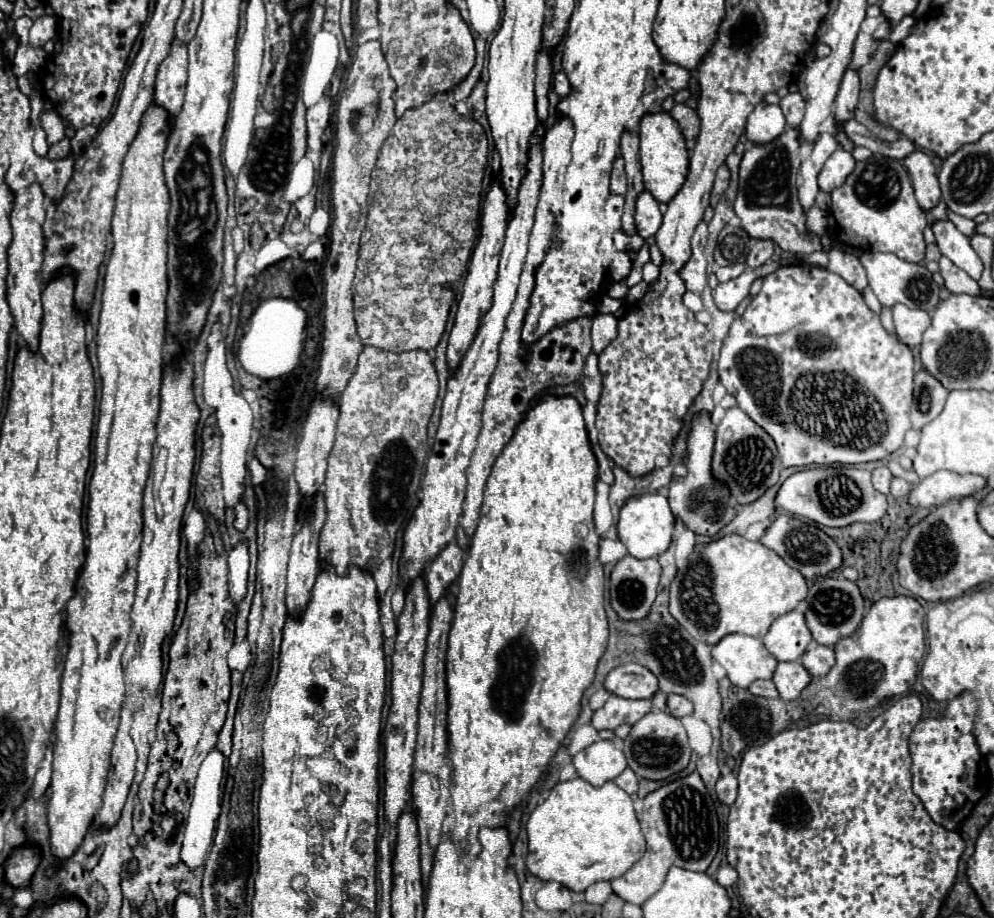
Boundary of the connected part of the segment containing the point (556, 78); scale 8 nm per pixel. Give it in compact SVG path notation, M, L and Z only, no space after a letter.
M559 71L559 73L553 75L553 91L555 91L559 97L569 95L571 83L569 83L569 79L567 79L567 75L565 75L563 71Z

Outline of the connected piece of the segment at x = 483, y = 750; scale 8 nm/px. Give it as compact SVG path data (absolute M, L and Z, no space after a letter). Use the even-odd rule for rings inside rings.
M545 395L535 403L525 419L517 425L517 431L513 433L511 441L505 445L503 453L497 457L493 471L487 479L485 487L485 501L481 507L481 519L477 525L475 535L471 537L471 547L465 559L465 565L461 569L461 575L457 579L457 591L455 591L455 617L449 631L449 649L447 649L447 693L449 693L449 765L453 767L453 779L449 787L449 803L447 803L447 815L445 823L441 827L441 841L447 841L451 831L451 841L459 853L465 865L471 865L473 857L481 851L481 845L477 841L479 827L499 827L507 823L511 807L519 805L531 787L539 781L539 777L545 773L547 763L557 753L561 741L565 739L567 731L579 717L581 709L581 695L591 685L597 669L597 661L601 659L605 647L607 647L607 615L603 609L603 565L597 557L599 541L601 537L595 533L593 523L593 503L595 503L595 483L599 475L597 457L591 449L585 419L581 413L581 405L573 395Z

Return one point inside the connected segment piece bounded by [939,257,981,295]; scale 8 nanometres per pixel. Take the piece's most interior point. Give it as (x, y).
(956, 280)

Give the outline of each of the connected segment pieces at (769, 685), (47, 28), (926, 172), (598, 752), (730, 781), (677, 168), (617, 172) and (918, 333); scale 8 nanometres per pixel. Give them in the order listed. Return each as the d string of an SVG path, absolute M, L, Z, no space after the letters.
M755 681L749 691L753 695L759 695L759 697L779 697L777 695L777 687L773 687L773 681Z
M43 15L43 17L37 17L37 19L33 21L33 27L31 27L29 37L51 39L55 25L59 25L59 19L57 19L55 15Z
M911 153L903 159L903 165L907 167L913 187L915 187L915 199L921 209L931 211L937 207L941 199L941 189L937 183L937 169L933 165L933 159L927 153Z
M597 741L573 757L577 775L595 787L613 781L627 767L627 759L613 741Z
M733 773L723 775L717 781L717 797L727 805L735 803L735 799L737 799L737 777Z
M665 111L645 115L641 119L639 127L641 135L641 165L645 173L645 189L659 201L659 203L669 203L673 195L681 189L685 183L685 175L689 173L689 151L685 147L683 133L679 129L679 123Z
M617 157L613 161L613 169L611 169L611 193L615 195L625 195L627 191L627 179L625 179L625 167L623 167L623 159Z
M905 305L893 307L893 321L895 321L899 339L909 347L917 347L921 343L921 337L931 323L931 319L925 311L915 311Z

